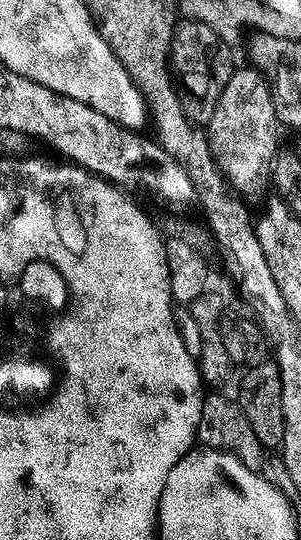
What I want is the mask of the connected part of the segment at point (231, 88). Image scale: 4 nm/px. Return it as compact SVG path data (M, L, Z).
M255 67L248 69L233 68L230 75L230 83L222 91L218 99L218 107L214 107L214 115L208 120L206 132L210 151L223 171L224 177L228 180L235 192L251 199L255 193L264 189L264 184L269 184L270 174L274 168L278 146L276 146L276 117L278 110L275 101L272 100L272 88L268 86L268 80L263 73Z

